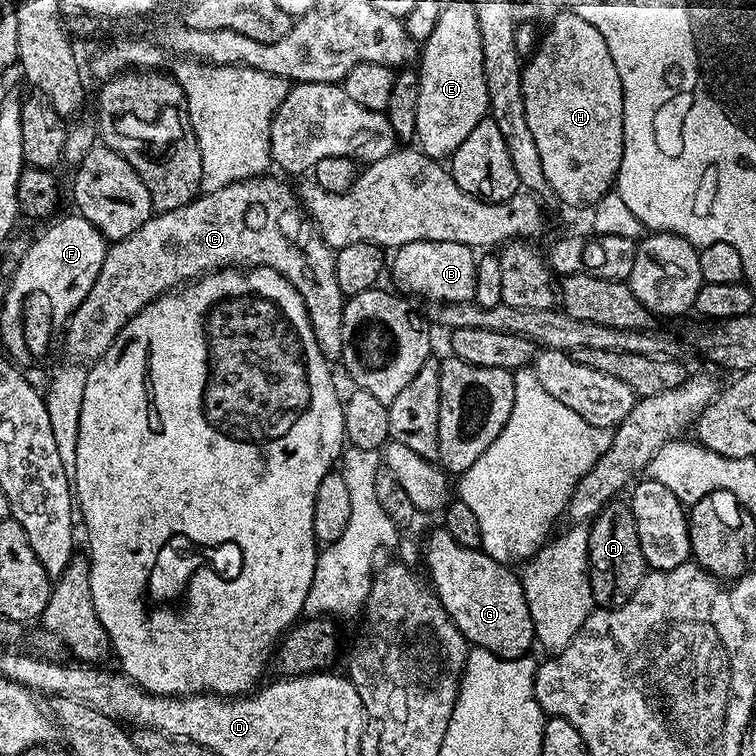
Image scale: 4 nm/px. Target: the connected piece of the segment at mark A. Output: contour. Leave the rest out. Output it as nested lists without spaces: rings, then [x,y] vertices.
[[[609,500],[591,521],[588,529],[588,577],[596,608],[617,608],[630,600],[644,581],[646,565],[638,546],[638,526],[634,526],[631,503]]]

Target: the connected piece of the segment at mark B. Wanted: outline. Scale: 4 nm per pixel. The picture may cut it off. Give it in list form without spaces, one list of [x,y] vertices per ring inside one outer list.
[[[419,240],[395,249],[390,260],[390,276],[397,280],[405,293],[425,296],[428,302],[449,304],[450,302],[473,301],[475,298],[475,272],[477,253],[458,242],[434,242]]]

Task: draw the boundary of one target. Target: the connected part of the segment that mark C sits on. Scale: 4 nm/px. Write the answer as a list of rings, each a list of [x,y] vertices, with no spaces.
[[[272,175],[239,180],[230,186],[222,186],[222,190],[204,192],[186,206],[178,206],[178,210],[156,212],[142,226],[138,226],[130,238],[115,241],[102,262],[102,270],[98,270],[94,286],[90,286],[90,294],[86,294],[78,310],[74,310],[63,333],[63,343],[68,343],[69,350],[76,355],[73,357],[84,362],[99,360],[134,314],[141,312],[152,300],[167,296],[169,292],[209,272],[221,268],[273,268],[291,282],[294,290],[298,290],[308,311],[314,338],[324,357],[330,362],[339,361],[342,357],[342,314],[346,297],[342,290],[338,290],[338,278],[334,278],[336,253],[316,231],[294,188],[279,180],[284,179],[279,175]]]

